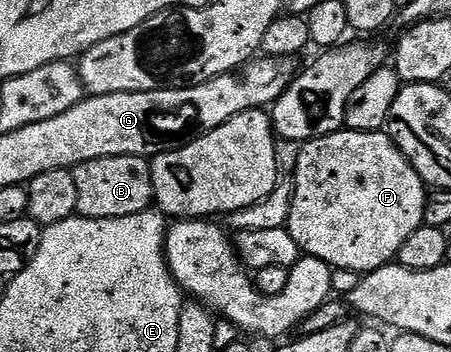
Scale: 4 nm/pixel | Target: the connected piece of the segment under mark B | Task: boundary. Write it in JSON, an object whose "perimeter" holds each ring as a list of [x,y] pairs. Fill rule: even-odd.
{"perimeter":[[[141,156],[97,158],[73,169],[77,182],[77,212],[89,218],[125,218],[148,211],[155,199],[151,165]]]}

